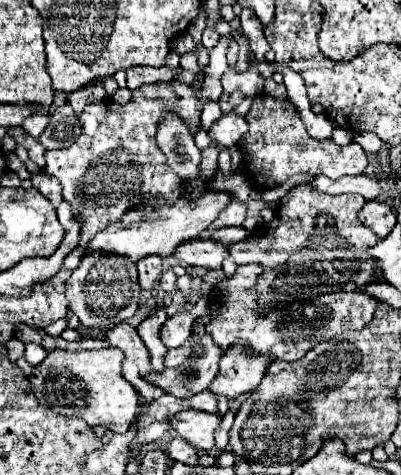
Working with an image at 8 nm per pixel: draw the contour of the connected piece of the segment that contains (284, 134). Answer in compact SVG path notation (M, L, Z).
M258 95L254 97L246 121L250 127L244 133L242 141L238 141L238 149L242 151L244 157L242 163L246 173L260 173L254 177L258 185L266 187L282 185L286 179L298 173L314 173L314 175L326 175L330 179L340 179L344 175L360 175L368 165L368 157L358 143L340 147L334 141L312 139L290 99L274 99L270 95Z

